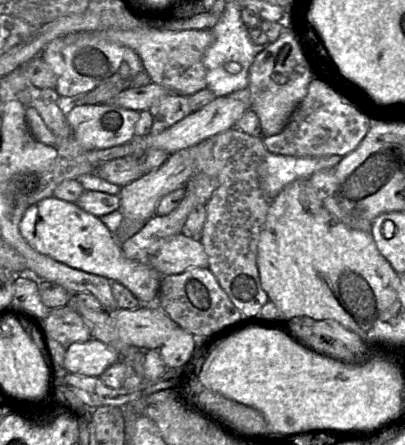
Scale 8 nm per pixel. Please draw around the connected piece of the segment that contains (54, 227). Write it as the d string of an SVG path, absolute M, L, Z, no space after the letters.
M53 196L45 198L26 209L19 230L29 245L39 253L72 268L117 281L141 303L157 299L162 276L147 263L125 258L116 235L110 232L99 217L86 212L76 203Z

